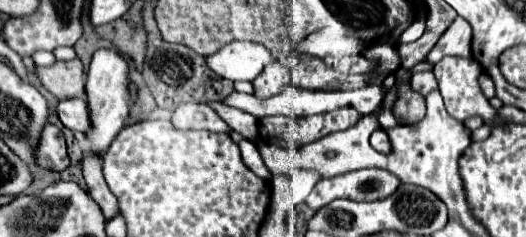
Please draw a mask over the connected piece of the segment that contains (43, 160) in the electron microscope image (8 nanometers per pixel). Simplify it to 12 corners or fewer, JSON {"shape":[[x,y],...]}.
{"shape":[[53,124],[41,130],[37,166],[63,172],[69,166],[65,138]]}

